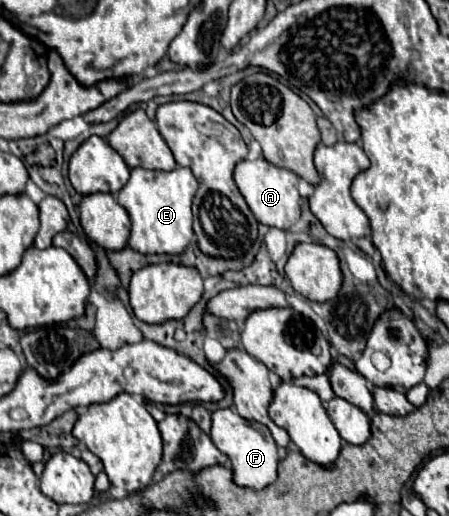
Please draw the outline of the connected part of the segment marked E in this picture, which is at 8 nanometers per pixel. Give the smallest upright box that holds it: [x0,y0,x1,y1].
[116,167,196,253]

